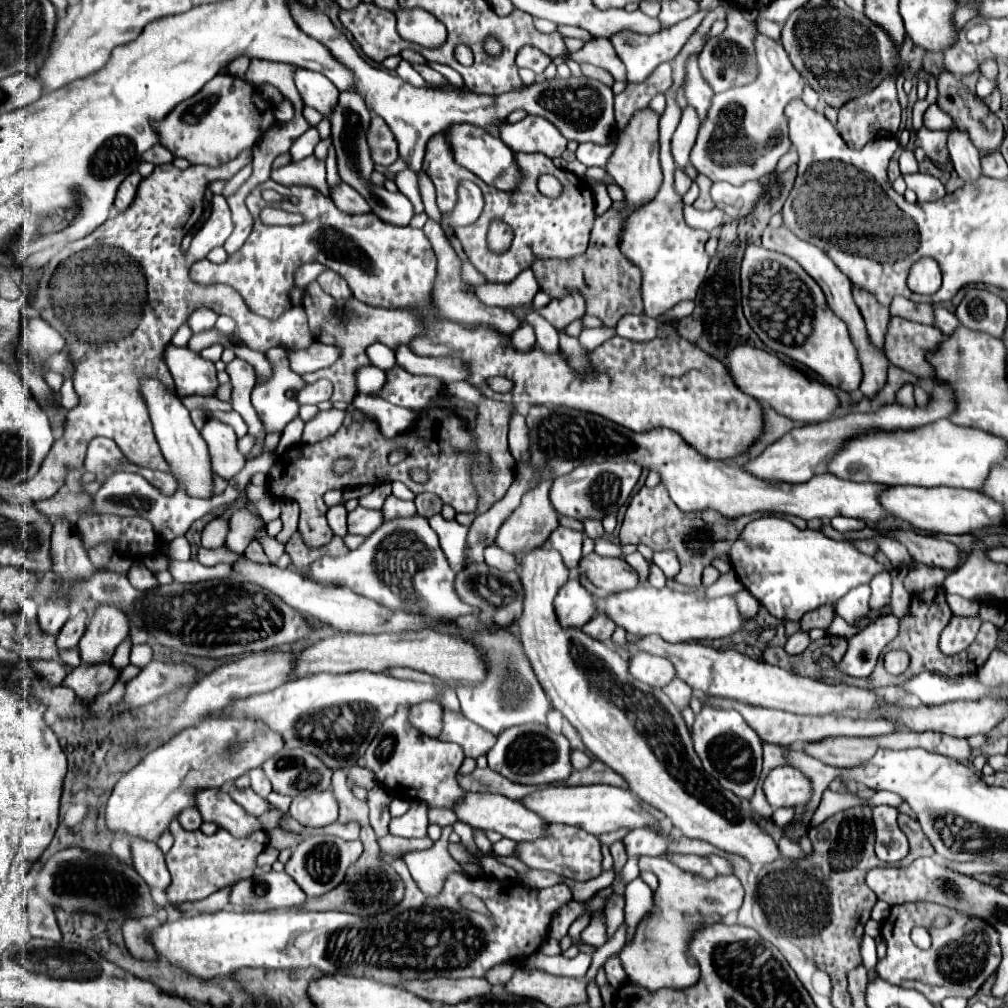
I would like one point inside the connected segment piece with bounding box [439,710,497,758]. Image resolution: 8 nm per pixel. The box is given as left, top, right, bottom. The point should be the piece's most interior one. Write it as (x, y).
(456, 728)

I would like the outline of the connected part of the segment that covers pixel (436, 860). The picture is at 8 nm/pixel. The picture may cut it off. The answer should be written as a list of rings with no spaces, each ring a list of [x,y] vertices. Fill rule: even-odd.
[[[452,825],[445,826],[442,828],[441,838],[429,850],[405,852],[401,856],[425,896],[439,896],[449,874],[463,874],[463,866],[455,862],[447,850],[448,838],[452,832]]]

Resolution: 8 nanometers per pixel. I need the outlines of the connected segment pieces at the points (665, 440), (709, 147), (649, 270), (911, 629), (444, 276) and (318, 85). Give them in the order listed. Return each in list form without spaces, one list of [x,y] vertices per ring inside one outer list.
[[[531,406],[525,416],[529,428],[529,462],[519,464],[517,482],[509,488],[503,500],[493,504],[491,510],[479,514],[467,536],[467,556],[465,566],[483,564],[483,552],[493,544],[499,526],[505,518],[519,506],[521,498],[533,490],[539,482],[535,470],[541,470],[541,478],[557,478],[569,474],[573,468],[581,464],[593,462],[637,462],[641,468],[655,470],[661,476],[661,484],[667,488],[671,500],[683,512],[695,510],[715,510],[727,518],[739,518],[753,512],[771,512],[771,514],[791,514],[803,520],[813,518],[835,518],[849,516],[865,522],[877,522],[887,518],[887,512],[877,502],[877,494],[883,486],[869,482],[849,482],[841,480],[833,474],[819,474],[803,484],[785,484],[759,480],[751,474],[743,472],[743,468],[727,466],[721,460],[711,460],[693,446],[689,446],[677,432],[669,428],[653,428],[647,432],[633,432],[629,428],[617,426],[597,414],[589,414],[583,410],[573,410],[567,406]]]
[[[759,34],[755,46],[759,62],[757,80],[743,88],[731,88],[713,96],[711,108],[701,122],[697,142],[691,150],[691,164],[713,182],[725,180],[741,186],[749,180],[763,178],[775,170],[779,158],[791,148],[785,106],[791,100],[801,98],[805,80],[797,74],[779,42]]]
[[[723,8],[711,10],[699,28],[691,34],[687,44],[681,48],[677,58],[671,60],[673,68],[673,84],[665,92],[665,112],[661,116],[659,124],[659,142],[661,142],[661,168],[663,168],[663,184],[655,196],[653,202],[649,202],[645,208],[635,210],[625,224],[625,234],[621,236],[621,254],[629,258],[635,266],[639,266],[643,274],[643,304],[645,304],[645,314],[651,318],[659,318],[665,314],[669,308],[673,308],[677,302],[683,300],[695,300],[695,294],[699,286],[705,280],[707,266],[709,266],[709,256],[705,252],[705,242],[709,238],[709,232],[703,230],[693,230],[685,224],[683,220],[683,202],[681,196],[673,188],[673,172],[675,172],[675,162],[671,156],[671,134],[677,128],[677,122],[681,118],[681,108],[677,106],[675,92],[679,86],[685,82],[685,66],[691,56],[697,56],[703,50],[705,38],[709,36],[711,24],[715,20],[725,18]]]
[[[929,588],[929,590],[923,590],[921,594],[915,594],[913,600],[911,600],[909,614],[901,620],[899,636],[883,650],[883,654],[893,650],[893,648],[907,650],[909,656],[911,656],[911,664],[909,664],[909,668],[907,668],[907,672],[903,676],[889,676],[885,672],[885,668],[883,668],[883,656],[881,656],[879,662],[877,662],[877,688],[889,686],[889,684],[895,684],[895,686],[903,684],[909,678],[913,678],[913,676],[917,676],[917,674],[921,674],[925,670],[931,670],[931,672],[937,672],[937,674],[943,674],[943,676],[961,676],[961,674],[977,672],[985,664],[989,654],[997,648],[997,626],[993,626],[991,622],[985,622],[981,626],[975,642],[967,650],[963,650],[963,652],[959,652],[955,656],[945,656],[939,650],[939,634],[943,632],[949,618],[951,618],[951,610],[949,610],[949,606],[945,602],[945,592],[941,588]]]
[[[427,220],[427,224],[423,226],[423,232],[425,236],[429,238],[433,250],[435,250],[435,256],[437,256],[437,278],[435,278],[435,292],[433,292],[433,300],[435,300],[435,308],[439,312],[441,318],[447,318],[447,320],[455,320],[455,322],[461,322],[465,326],[475,326],[475,324],[487,324],[487,326],[493,326],[495,330],[499,332],[515,332],[519,326],[521,326],[521,320],[513,314],[513,310],[505,310],[505,308],[499,308],[499,306],[487,306],[483,304],[473,292],[471,292],[471,284],[467,284],[461,276],[461,260],[459,256],[455,254],[453,246],[449,244],[443,228],[439,226],[439,222],[435,220]]]
[[[297,70],[295,84],[297,84],[297,90],[301,92],[305,106],[319,110],[323,116],[329,116],[333,112],[333,106],[337,104],[337,98],[341,92],[323,74],[317,74],[311,70]]]

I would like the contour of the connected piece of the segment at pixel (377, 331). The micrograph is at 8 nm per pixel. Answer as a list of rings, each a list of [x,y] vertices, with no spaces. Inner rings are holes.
[[[311,282],[305,290],[303,296],[303,308],[307,312],[309,318],[309,328],[313,332],[313,336],[317,338],[317,342],[329,342],[335,346],[341,346],[343,354],[341,358],[331,366],[331,368],[323,368],[317,370],[313,374],[305,374],[303,378],[307,382],[315,382],[319,378],[327,378],[335,392],[333,392],[333,402],[343,400],[347,404],[351,404],[357,396],[357,386],[355,386],[355,372],[363,366],[371,366],[365,348],[373,342],[383,342],[385,346],[389,346],[391,350],[395,350],[399,344],[409,344],[417,334],[425,332],[425,328],[421,326],[421,320],[407,312],[407,310],[385,310],[385,308],[373,308],[367,306],[363,302],[359,302],[357,298],[351,300],[335,300],[329,294],[325,294],[321,290],[321,286],[317,282]]]

